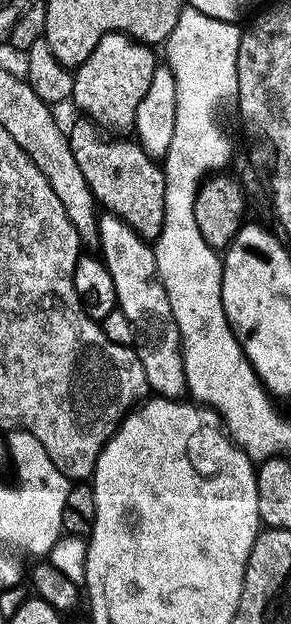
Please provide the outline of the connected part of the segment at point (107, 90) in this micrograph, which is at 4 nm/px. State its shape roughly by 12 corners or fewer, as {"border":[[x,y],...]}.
{"border":[[113,33],[74,73],[72,105],[114,135],[133,130],[160,67]]}

